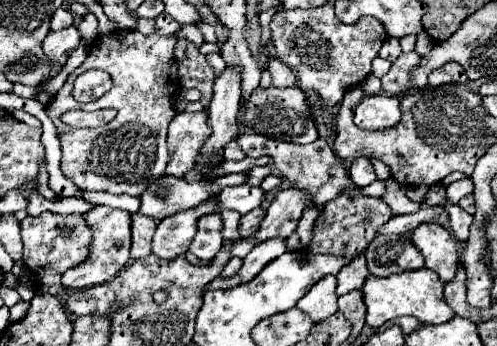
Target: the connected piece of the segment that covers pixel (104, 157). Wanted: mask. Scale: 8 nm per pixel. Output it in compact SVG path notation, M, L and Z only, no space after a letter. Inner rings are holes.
M137 30L111 32L95 38L89 46L85 62L69 74L63 88L45 106L45 112L57 126L57 136L61 140L61 170L79 190L103 190L111 194L139 196L153 178L163 176L171 158L167 148L167 124L177 114L169 102L179 88L177 64L173 56L175 40L175 36L143 36ZM87 68L109 72L113 78L113 88L97 102L81 104L73 98L71 90L73 80ZM73 108L115 108L117 116L97 130L69 128L61 122L61 114Z

